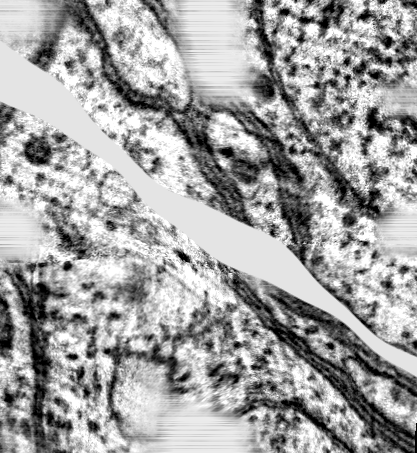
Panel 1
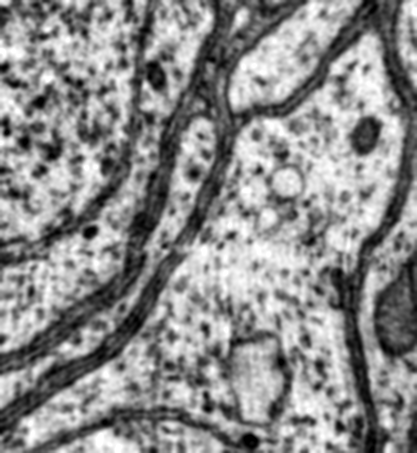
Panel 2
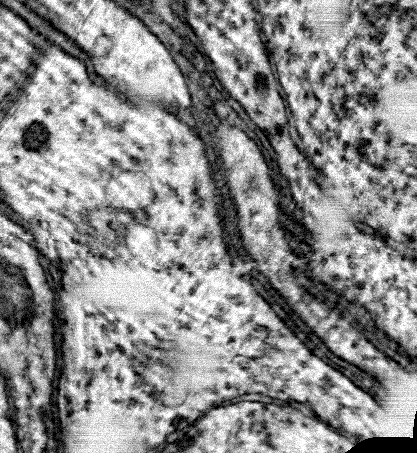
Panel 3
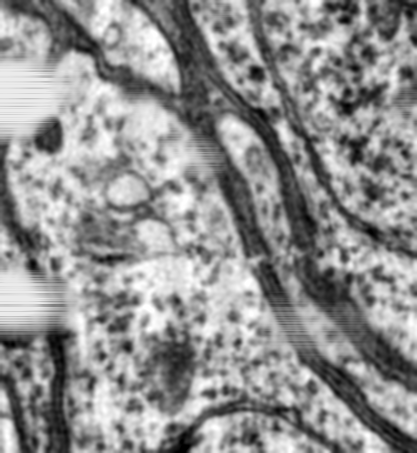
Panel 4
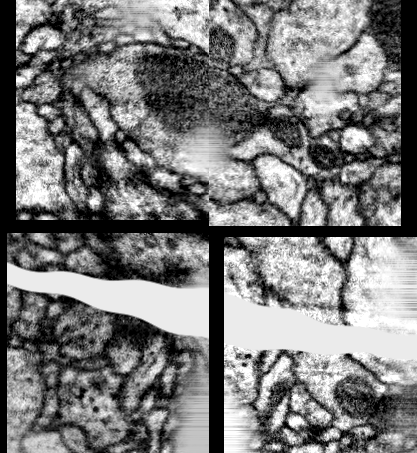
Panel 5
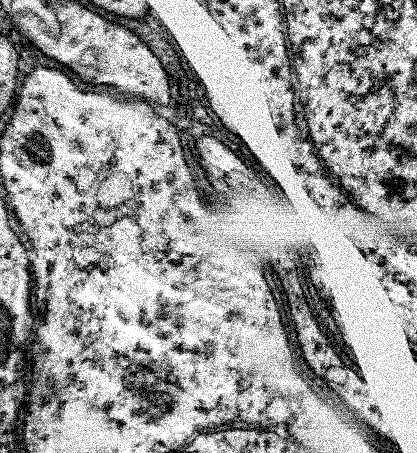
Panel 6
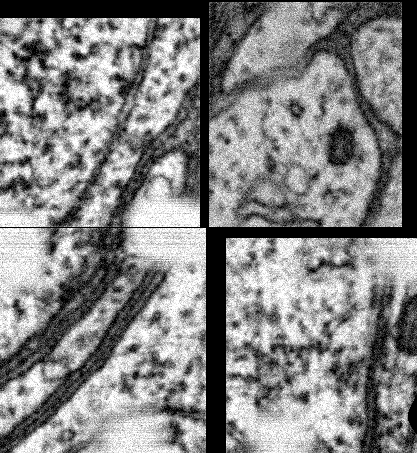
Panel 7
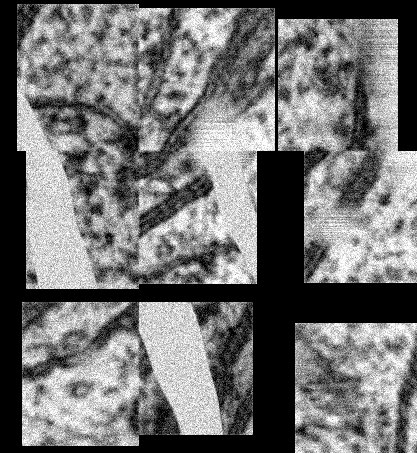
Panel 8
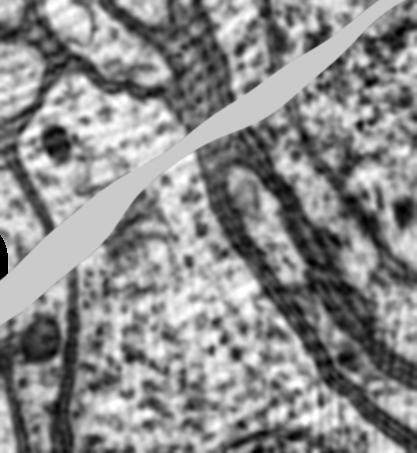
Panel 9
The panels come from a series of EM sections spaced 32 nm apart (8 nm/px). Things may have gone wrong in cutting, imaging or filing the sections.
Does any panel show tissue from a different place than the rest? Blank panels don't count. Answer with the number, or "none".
5

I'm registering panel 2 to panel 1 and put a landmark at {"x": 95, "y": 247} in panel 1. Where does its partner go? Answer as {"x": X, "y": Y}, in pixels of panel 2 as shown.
{"x": 302, "y": 235}

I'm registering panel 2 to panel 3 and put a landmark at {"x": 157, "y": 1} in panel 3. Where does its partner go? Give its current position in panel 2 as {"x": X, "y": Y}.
{"x": 243, "y": 16}

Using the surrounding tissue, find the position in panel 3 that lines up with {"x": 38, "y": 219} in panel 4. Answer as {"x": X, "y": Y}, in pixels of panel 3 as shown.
{"x": 37, "y": 208}

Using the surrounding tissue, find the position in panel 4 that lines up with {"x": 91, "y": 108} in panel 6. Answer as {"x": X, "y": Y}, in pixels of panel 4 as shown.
{"x": 107, "y": 96}

